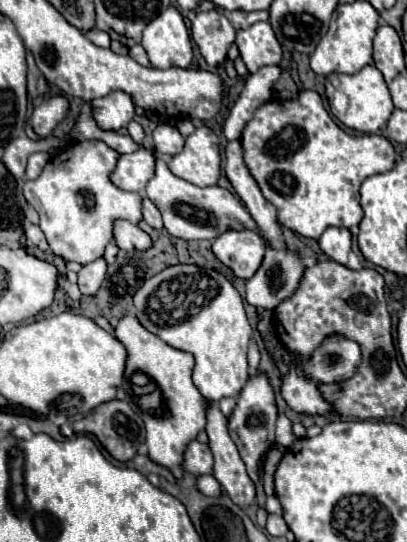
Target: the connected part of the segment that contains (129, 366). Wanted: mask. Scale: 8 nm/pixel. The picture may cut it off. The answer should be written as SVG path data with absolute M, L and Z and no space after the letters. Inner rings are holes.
M124 316L116 326L116 338L126 346L128 360L126 360L126 374L124 374L124 388L130 390L130 378L136 372L146 374L150 380L158 384L162 396L168 404L168 412L164 416L152 416L142 412L142 420L146 426L146 444L148 456L159 465L170 470L178 480L183 477L183 454L186 446L196 440L198 432L206 428L206 412L210 408L210 400L206 400L192 382L194 370L194 356L182 350L176 350L162 342L158 336L150 334L134 316Z

